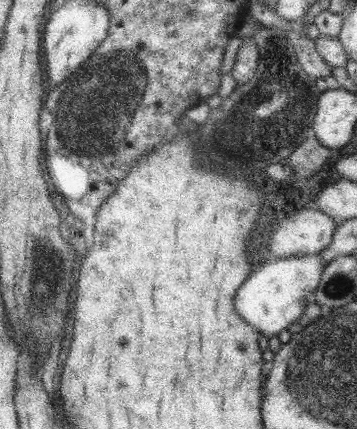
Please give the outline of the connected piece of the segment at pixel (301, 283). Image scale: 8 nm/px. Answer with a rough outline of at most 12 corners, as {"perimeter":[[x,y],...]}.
{"perimeter":[[319,254],[263,262],[235,291],[233,311],[259,335],[301,317]]}

